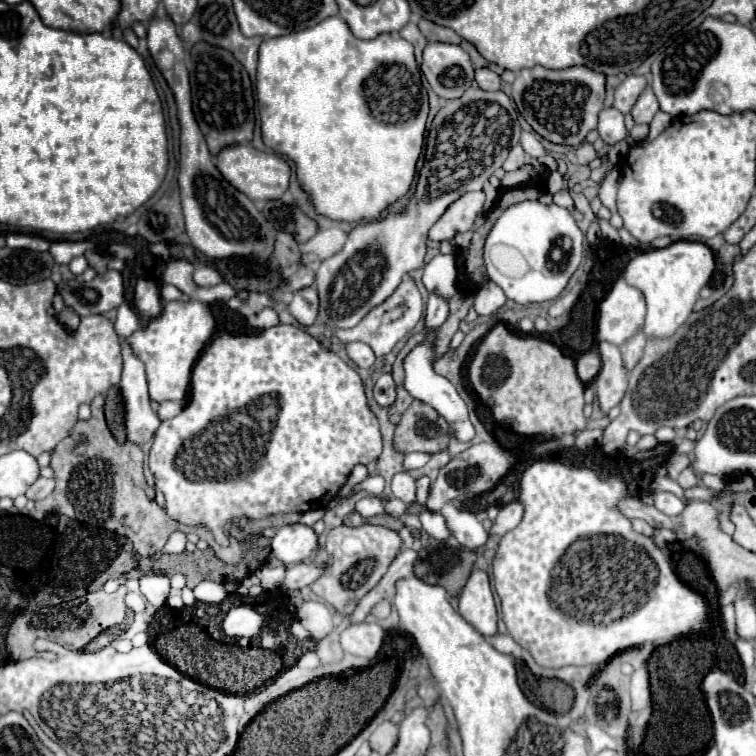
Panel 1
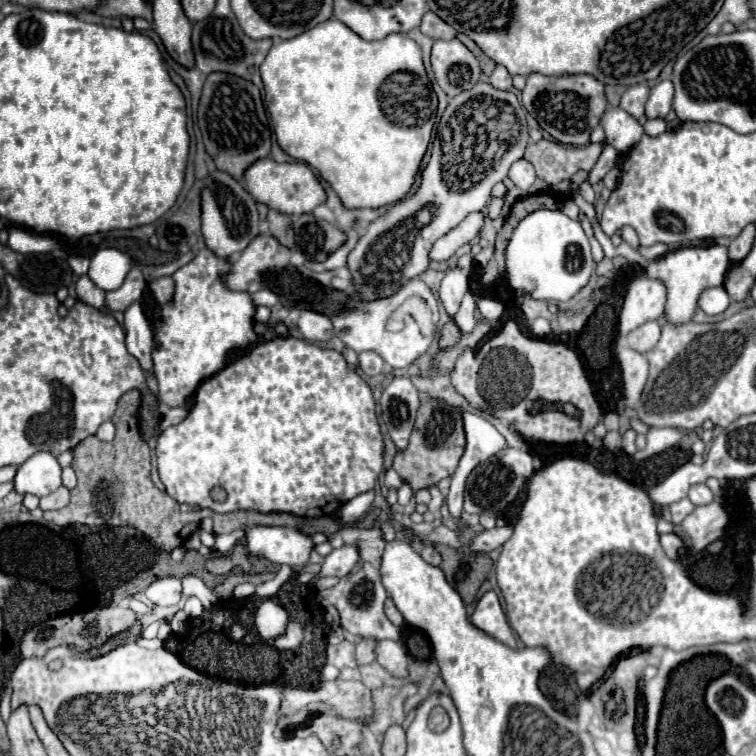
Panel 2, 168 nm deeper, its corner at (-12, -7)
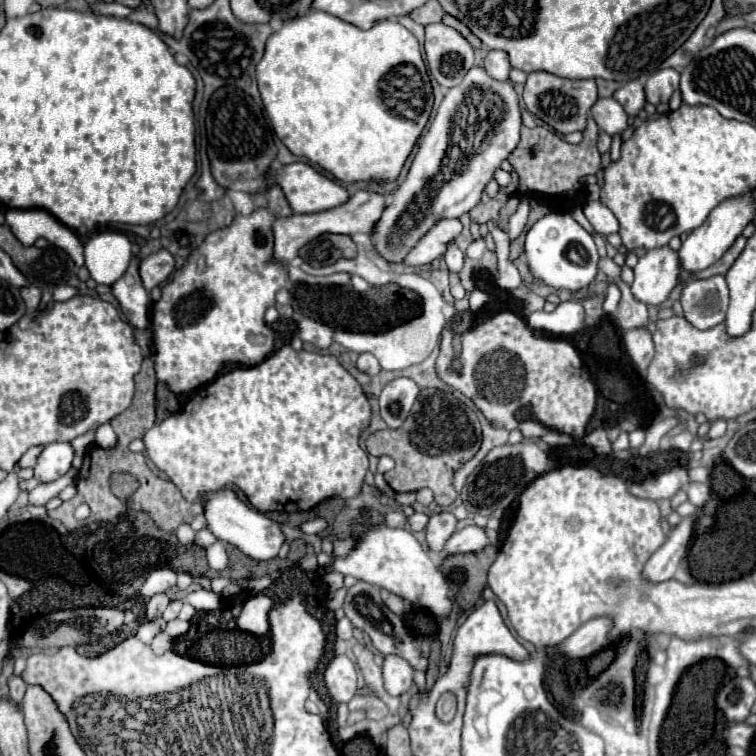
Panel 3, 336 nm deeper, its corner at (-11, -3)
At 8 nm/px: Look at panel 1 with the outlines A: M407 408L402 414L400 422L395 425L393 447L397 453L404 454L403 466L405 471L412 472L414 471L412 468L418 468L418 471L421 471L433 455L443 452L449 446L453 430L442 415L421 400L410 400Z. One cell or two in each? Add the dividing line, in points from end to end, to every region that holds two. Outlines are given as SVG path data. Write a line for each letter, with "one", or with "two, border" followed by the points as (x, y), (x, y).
A: two, border (404, 454), (406, 452), (428, 453), (431, 456)

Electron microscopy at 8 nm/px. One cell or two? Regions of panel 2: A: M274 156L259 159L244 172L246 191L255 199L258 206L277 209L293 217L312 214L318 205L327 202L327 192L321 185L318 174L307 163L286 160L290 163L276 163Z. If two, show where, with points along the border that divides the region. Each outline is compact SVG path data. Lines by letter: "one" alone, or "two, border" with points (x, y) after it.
A: one

